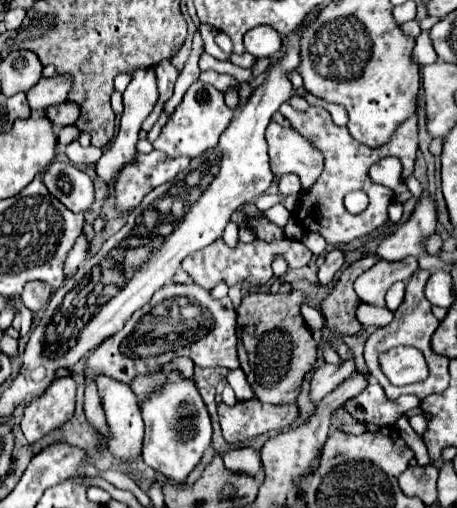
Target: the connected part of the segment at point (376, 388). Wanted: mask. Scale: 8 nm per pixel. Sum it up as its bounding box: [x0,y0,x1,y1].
[345,380,419,426]

